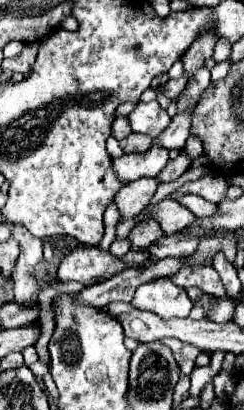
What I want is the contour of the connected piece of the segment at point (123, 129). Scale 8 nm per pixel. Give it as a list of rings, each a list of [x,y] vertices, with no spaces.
[[[117,117],[115,121],[113,121],[113,137],[115,139],[123,139],[123,137],[127,137],[129,133],[131,133],[131,125],[127,123],[127,117]]]

